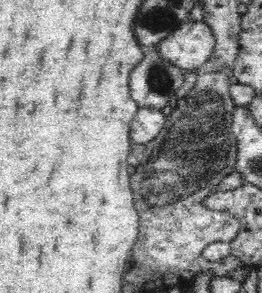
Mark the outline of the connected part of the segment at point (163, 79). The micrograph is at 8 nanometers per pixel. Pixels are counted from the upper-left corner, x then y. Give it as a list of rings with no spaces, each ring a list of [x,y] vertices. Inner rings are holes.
[[[157,46],[153,51],[145,51],[143,54],[131,71],[131,97],[137,107],[161,109],[173,105],[176,92],[183,85],[185,72],[165,60]]]

